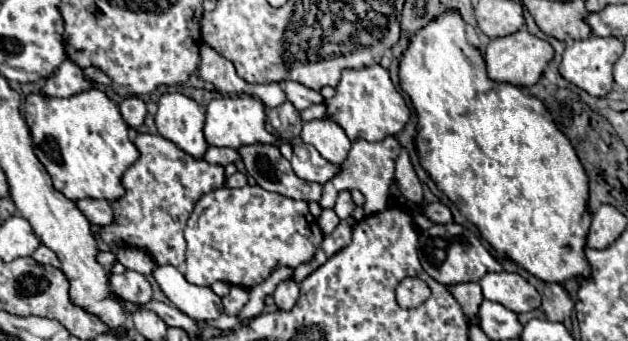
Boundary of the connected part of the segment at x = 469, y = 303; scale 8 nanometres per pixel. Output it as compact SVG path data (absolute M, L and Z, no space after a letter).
M465 282L465 284L451 284L447 288L453 294L453 298L459 302L459 306L461 306L465 318L469 320L469 324L477 324L479 304L483 302L483 292L481 292L479 284Z

